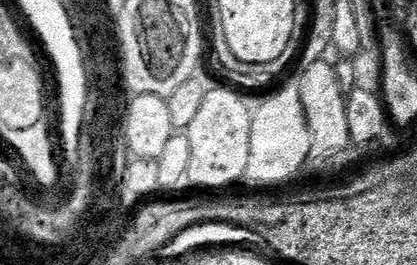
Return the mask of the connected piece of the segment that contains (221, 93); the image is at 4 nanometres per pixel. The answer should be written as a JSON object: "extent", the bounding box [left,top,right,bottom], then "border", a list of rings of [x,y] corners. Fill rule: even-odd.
{"extent":[186,87,253,188],"border":[[[209,87],[206,98],[202,98],[202,106],[194,117],[194,122],[186,130],[190,142],[190,162],[187,183],[196,188],[224,188],[227,184],[236,184],[245,179],[244,171],[250,162],[250,126],[253,109],[232,88]]]}

